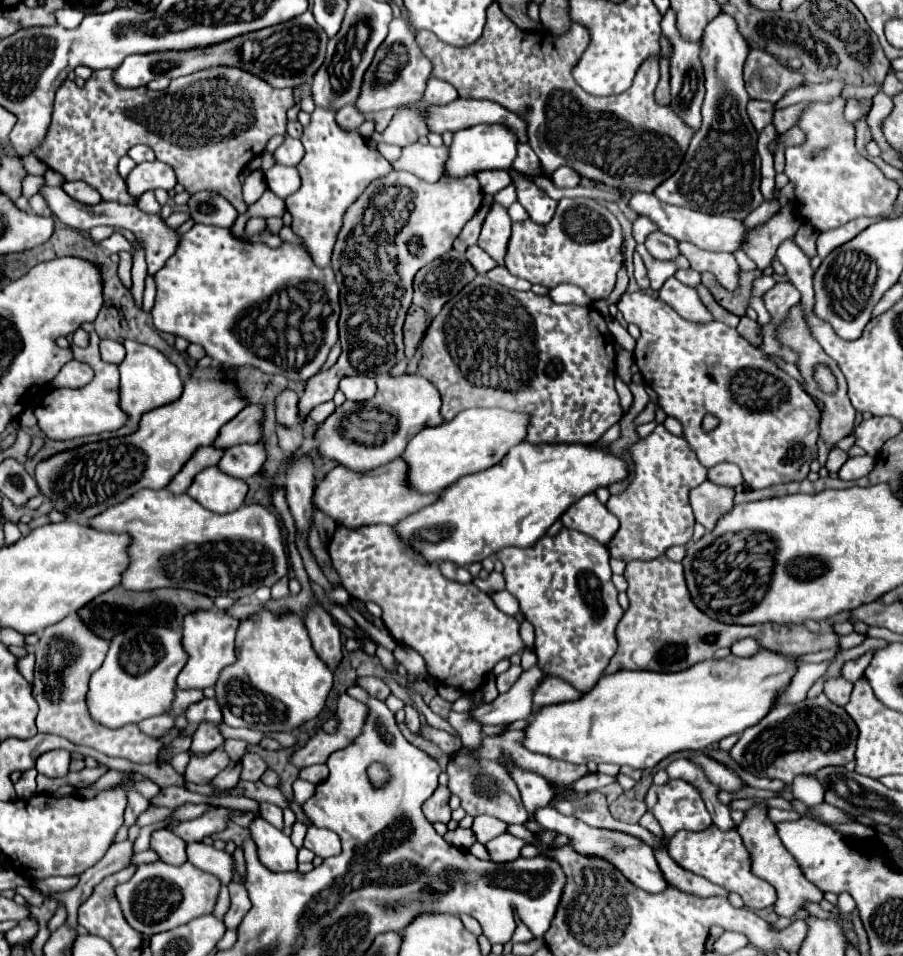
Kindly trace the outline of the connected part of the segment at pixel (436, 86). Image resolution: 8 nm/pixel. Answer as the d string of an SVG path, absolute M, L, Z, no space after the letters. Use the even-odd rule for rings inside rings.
M428 78L426 92L422 96L422 102L444 106L444 104L456 100L456 98L458 98L458 94L456 94L456 90L448 82L442 82L438 78Z

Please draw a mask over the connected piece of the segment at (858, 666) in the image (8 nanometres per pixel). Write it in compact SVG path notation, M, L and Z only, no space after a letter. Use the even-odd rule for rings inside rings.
M868 652L868 654L864 654L864 656L856 658L856 660L844 662L844 666L842 666L842 670L840 670L840 676L844 676L844 678L850 680L850 682L856 682L856 680L864 674L864 670L868 668L868 662L870 662L870 660L872 660L872 654Z

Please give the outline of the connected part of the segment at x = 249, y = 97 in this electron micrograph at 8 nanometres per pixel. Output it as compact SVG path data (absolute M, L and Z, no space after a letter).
M210 66L188 76L174 78L170 86L160 92L154 92L146 86L120 88L116 82L112 82L112 70L96 70L84 82L84 86L78 86L72 80L62 82L56 92L48 138L36 156L52 170L60 172L66 180L84 180L96 188L106 202L136 204L126 190L126 180L118 174L118 160L126 156L132 146L146 144L154 148L160 162L172 162L176 178L180 178L180 184L186 188L186 192L218 192L238 210L238 214L244 214L248 204L242 198L242 184L238 174L254 156L264 150L272 136L286 134L286 112L294 104L292 88L276 90L262 78L256 78L254 74L248 74L236 66Z

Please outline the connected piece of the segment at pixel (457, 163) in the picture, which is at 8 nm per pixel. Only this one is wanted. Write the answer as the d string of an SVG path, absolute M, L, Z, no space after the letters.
M494 124L494 126L472 126L454 134L454 140L448 148L448 160L444 162L442 178L464 178L470 174L478 174L480 170L496 170L496 168L510 168L512 160L516 158L516 144L518 138L512 130Z

